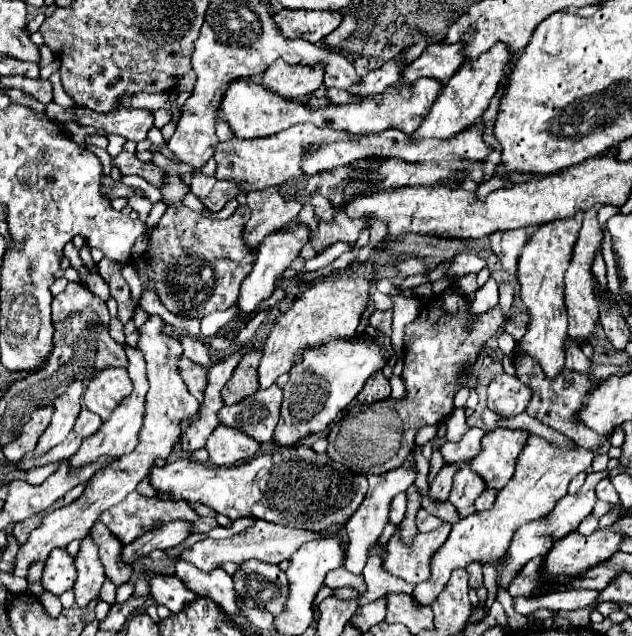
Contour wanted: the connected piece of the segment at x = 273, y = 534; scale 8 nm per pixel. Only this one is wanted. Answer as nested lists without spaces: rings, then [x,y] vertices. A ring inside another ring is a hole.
[[[257,520],[255,526],[247,528],[245,532],[225,538],[225,540],[213,540],[213,538],[205,538],[201,542],[195,542],[193,546],[189,546],[187,550],[183,550],[183,554],[177,560],[189,562],[193,564],[197,570],[201,572],[211,572],[215,568],[219,568],[225,562],[247,562],[247,560],[259,560],[259,562],[267,562],[267,564],[279,564],[283,560],[289,560],[291,554],[309,538],[319,538],[319,534],[307,532],[307,530],[295,530],[295,528],[287,528],[281,524],[273,524],[273,522],[265,522],[265,520]]]

